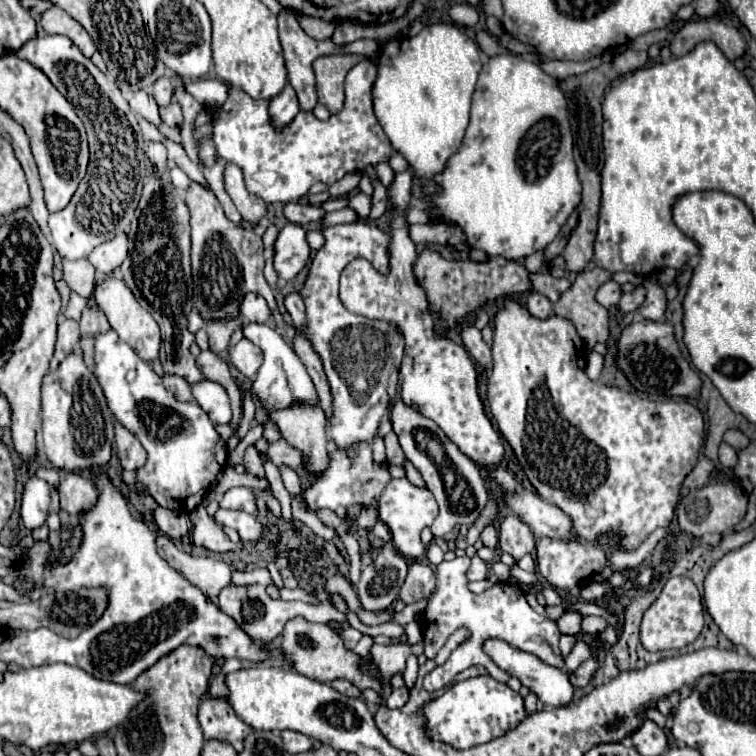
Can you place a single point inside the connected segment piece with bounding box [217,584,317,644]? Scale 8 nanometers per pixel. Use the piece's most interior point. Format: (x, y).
(262, 617)

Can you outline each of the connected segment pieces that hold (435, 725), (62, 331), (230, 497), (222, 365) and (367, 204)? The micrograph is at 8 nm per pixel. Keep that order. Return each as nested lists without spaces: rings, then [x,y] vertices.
[[[483,674],[449,686],[445,694],[421,706],[421,716],[425,716],[425,734],[431,740],[441,740],[445,744],[453,744],[453,748],[465,750],[495,740],[497,736],[505,736],[505,732],[509,732],[509,728],[517,728],[527,714],[519,692],[493,680],[489,674]]]
[[[63,318],[59,320],[57,328],[57,344],[55,344],[55,354],[51,358],[51,368],[55,368],[75,346],[79,340],[79,324],[75,320]]]
[[[231,488],[223,494],[223,498],[219,500],[221,508],[231,508],[231,510],[245,510],[255,514],[257,506],[255,506],[255,494],[249,488]]]
[[[205,350],[205,352],[201,352],[199,358],[197,358],[197,368],[203,372],[203,376],[205,376],[207,380],[219,382],[219,384],[227,390],[227,394],[229,394],[229,398],[231,398],[231,408],[233,408],[231,426],[233,426],[233,430],[235,430],[235,428],[237,428],[237,420],[239,420],[239,416],[241,416],[241,390],[239,390],[237,382],[233,380],[227,362],[225,362],[219,354],[215,354],[215,352],[211,352],[211,350]]]
[[[359,192],[359,194],[351,196],[349,206],[355,208],[355,212],[357,212],[361,218],[367,218],[367,216],[369,216],[369,208],[371,208],[371,196]]]

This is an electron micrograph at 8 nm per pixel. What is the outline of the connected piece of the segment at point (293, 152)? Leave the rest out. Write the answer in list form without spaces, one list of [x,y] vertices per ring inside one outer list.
[[[361,60],[347,72],[345,106],[341,112],[333,114],[329,120],[317,120],[313,116],[313,112],[301,110],[281,130],[277,130],[273,126],[273,120],[269,116],[269,100],[253,100],[247,92],[231,88],[227,102],[221,106],[221,110],[217,110],[217,118],[215,118],[213,146],[215,146],[217,158],[237,164],[243,170],[249,192],[261,196],[269,204],[271,202],[281,202],[281,204],[293,202],[293,200],[305,196],[309,192],[309,186],[315,182],[333,184],[335,180],[341,180],[349,172],[365,172],[367,166],[377,166],[379,162],[389,162],[389,158],[395,154],[395,150],[373,114],[373,102],[371,102],[371,88],[375,82],[375,74],[377,74],[375,62]]]

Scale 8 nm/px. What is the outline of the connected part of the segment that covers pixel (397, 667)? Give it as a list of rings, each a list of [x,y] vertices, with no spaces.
[[[391,642],[391,644],[373,644],[370,656],[377,660],[377,666],[381,668],[381,684],[389,684],[395,674],[405,672],[405,660],[414,654],[423,653],[423,642],[409,644],[409,642]]]

